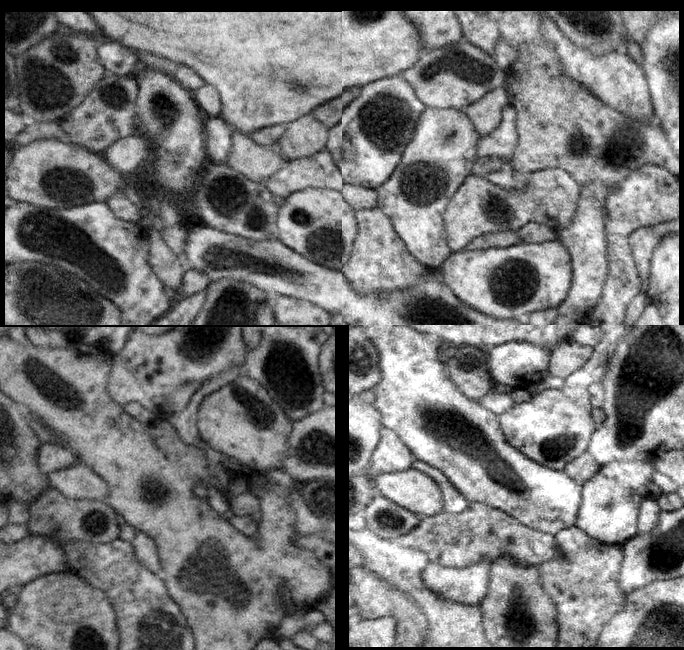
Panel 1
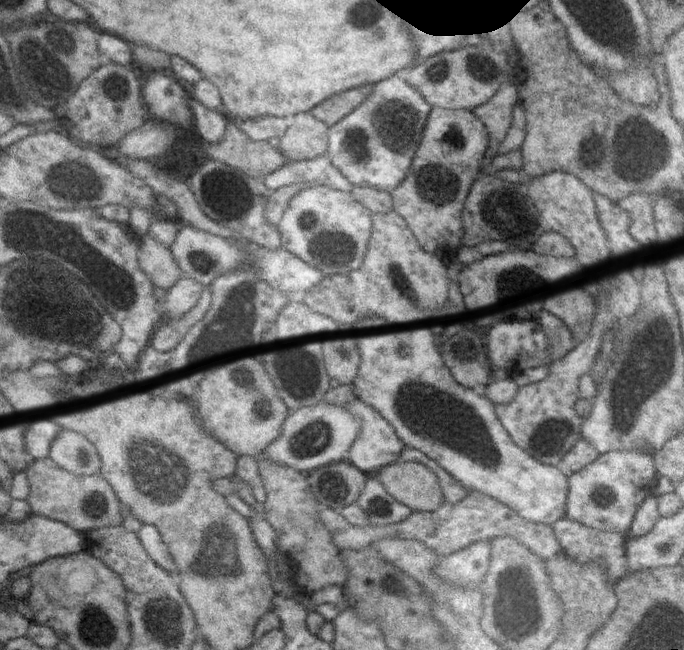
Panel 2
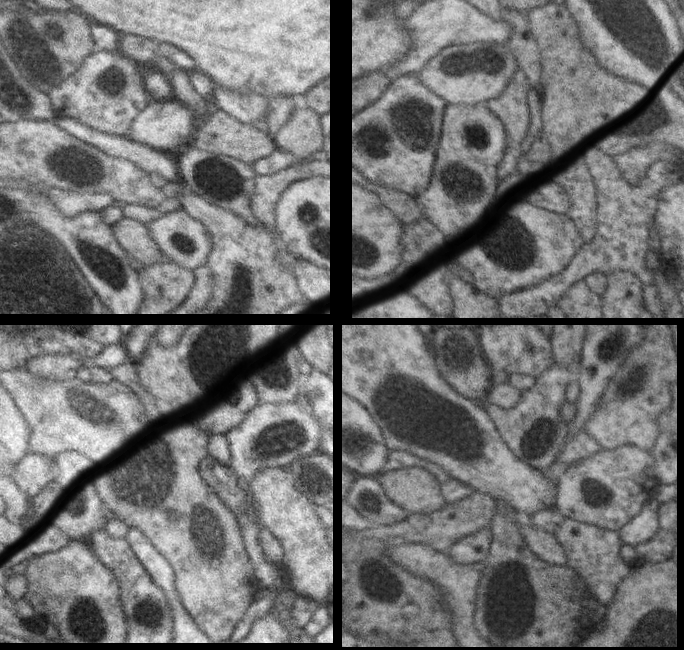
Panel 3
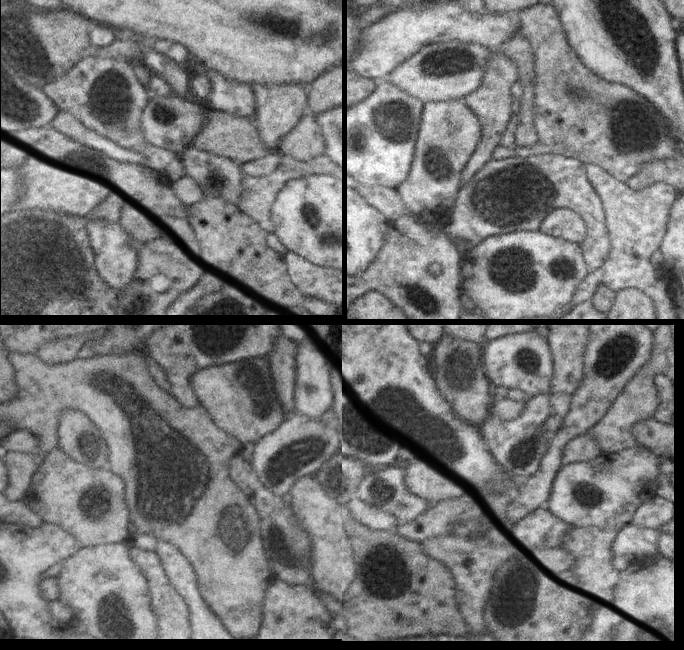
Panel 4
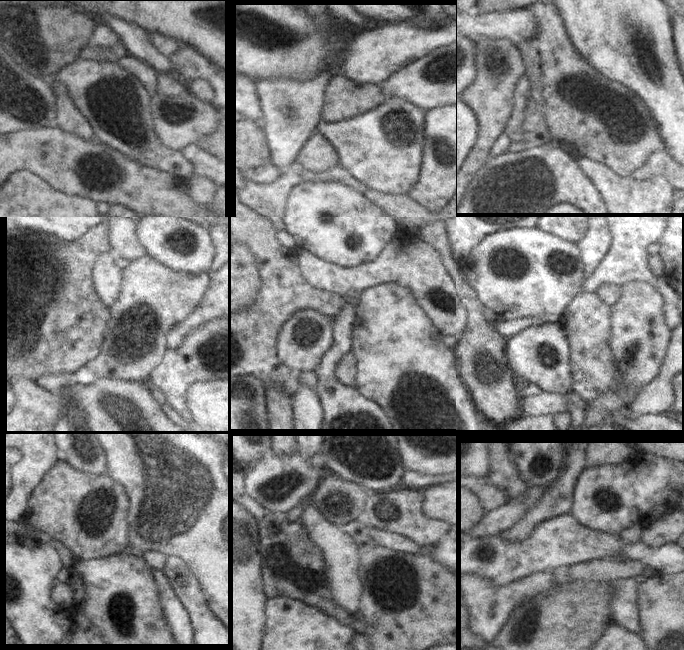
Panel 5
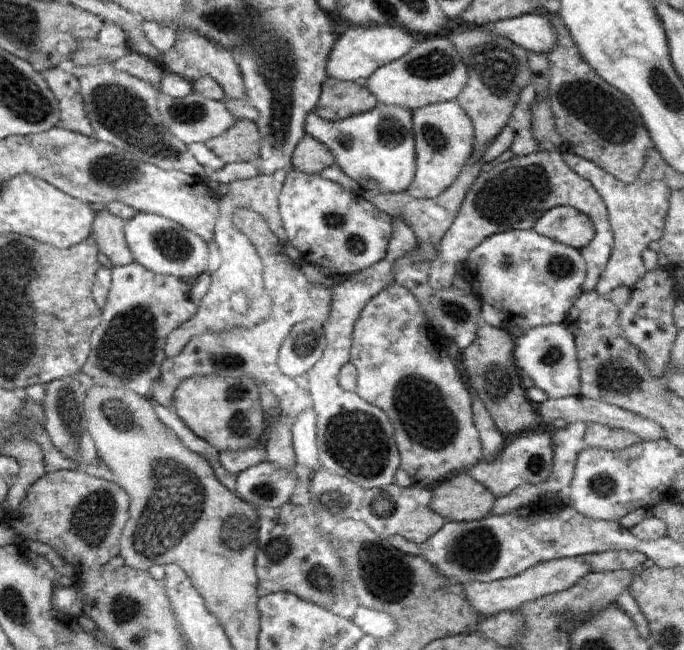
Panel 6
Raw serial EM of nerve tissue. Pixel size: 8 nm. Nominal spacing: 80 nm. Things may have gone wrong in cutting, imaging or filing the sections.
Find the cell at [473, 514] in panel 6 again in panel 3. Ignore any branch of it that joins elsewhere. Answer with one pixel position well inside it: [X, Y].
[416, 491]

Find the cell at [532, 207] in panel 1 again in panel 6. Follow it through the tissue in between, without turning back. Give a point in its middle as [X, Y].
[509, 198]

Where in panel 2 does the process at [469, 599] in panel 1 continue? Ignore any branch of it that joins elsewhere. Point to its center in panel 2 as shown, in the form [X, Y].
[467, 569]

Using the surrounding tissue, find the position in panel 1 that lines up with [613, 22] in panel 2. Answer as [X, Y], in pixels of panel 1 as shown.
[605, 27]

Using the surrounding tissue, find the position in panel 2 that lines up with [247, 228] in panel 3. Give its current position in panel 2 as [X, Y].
[254, 243]

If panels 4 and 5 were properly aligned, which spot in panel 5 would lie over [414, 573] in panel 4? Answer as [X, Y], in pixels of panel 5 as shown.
[424, 591]

